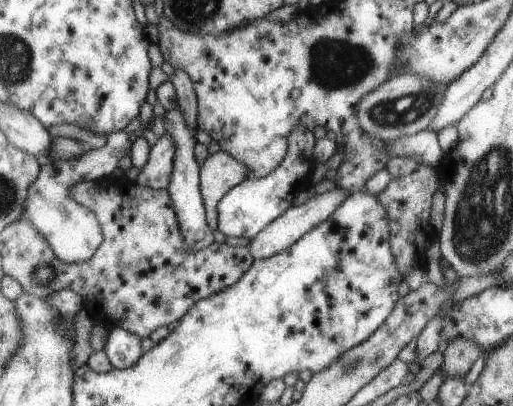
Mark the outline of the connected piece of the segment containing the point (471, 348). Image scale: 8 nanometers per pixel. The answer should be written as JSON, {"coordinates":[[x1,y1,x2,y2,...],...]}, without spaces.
{"coordinates":[[463,337,454,338,445,350,442,350,442,364,434,373,441,374,443,380,449,377,464,378,471,364,481,357,482,348]]}

